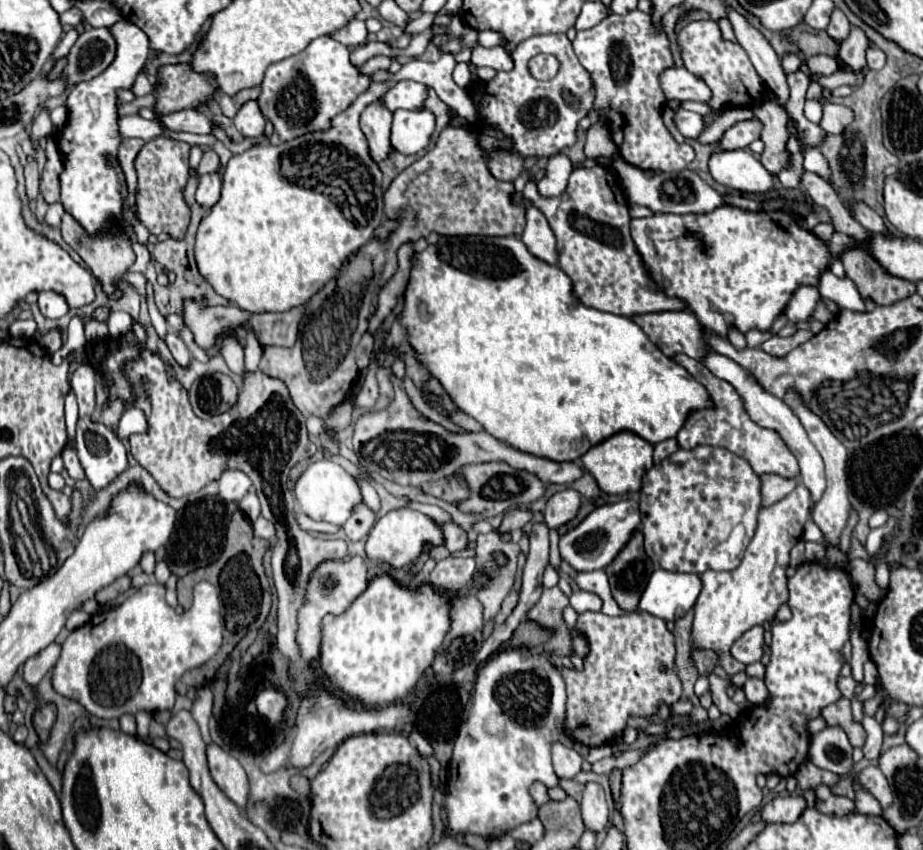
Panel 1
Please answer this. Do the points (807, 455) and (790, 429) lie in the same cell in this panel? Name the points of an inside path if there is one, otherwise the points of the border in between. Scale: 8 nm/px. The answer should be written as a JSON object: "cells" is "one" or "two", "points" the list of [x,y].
{"cells":"one","points":[[802,442]]}

